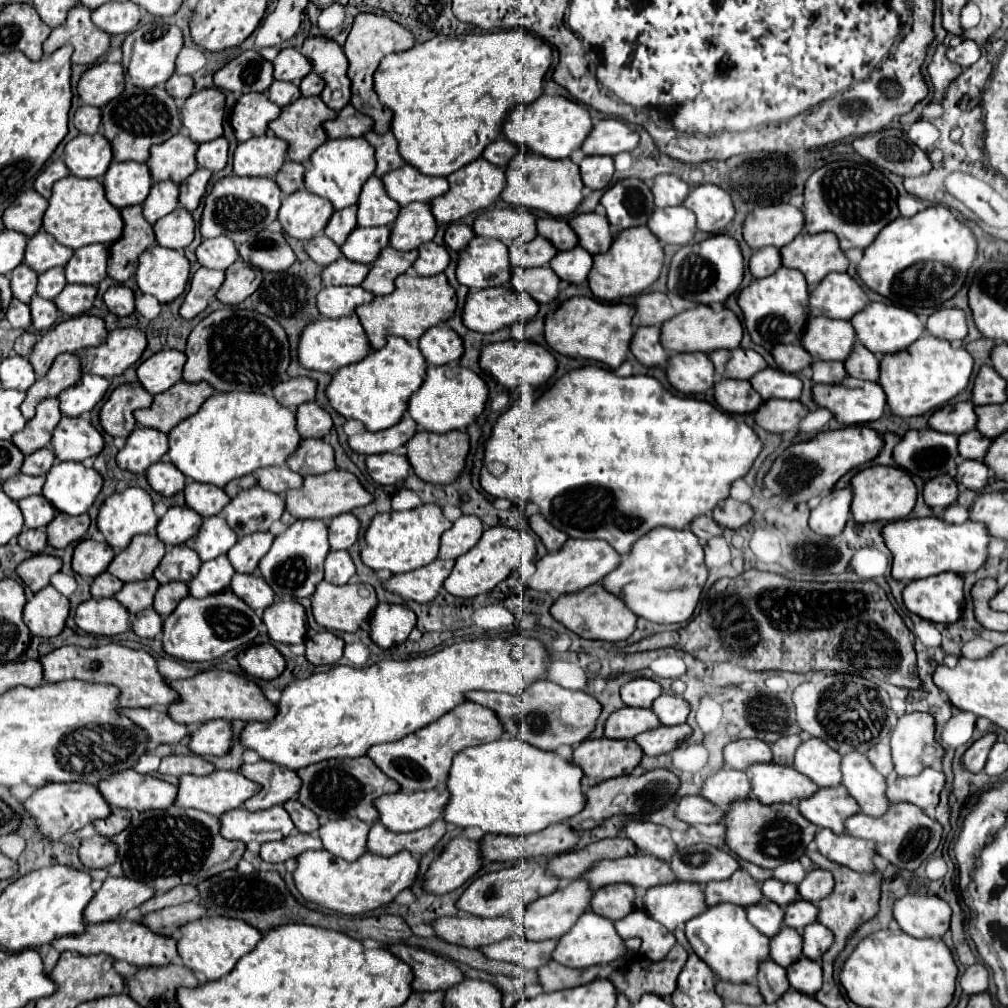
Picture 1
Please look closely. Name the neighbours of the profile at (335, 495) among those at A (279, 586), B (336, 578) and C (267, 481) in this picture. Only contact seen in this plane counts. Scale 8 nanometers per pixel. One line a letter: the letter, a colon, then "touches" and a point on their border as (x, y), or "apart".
A: touches (312, 518)
B: apart
C: touches (295, 488)

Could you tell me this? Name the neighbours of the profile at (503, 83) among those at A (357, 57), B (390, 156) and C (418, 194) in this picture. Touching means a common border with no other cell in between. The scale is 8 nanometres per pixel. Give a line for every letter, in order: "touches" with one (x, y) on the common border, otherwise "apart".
A: touches (376, 91)
B: touches (397, 147)
C: touches (423, 172)

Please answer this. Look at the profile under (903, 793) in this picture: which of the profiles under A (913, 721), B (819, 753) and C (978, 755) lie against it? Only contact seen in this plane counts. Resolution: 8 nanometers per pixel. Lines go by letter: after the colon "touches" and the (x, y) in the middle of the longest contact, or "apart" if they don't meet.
A: touches (913, 774)
B: apart
C: apart

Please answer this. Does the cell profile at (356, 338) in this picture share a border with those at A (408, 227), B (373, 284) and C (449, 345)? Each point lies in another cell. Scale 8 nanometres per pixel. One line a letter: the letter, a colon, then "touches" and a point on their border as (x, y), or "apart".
A: apart
B: apart
C: apart

